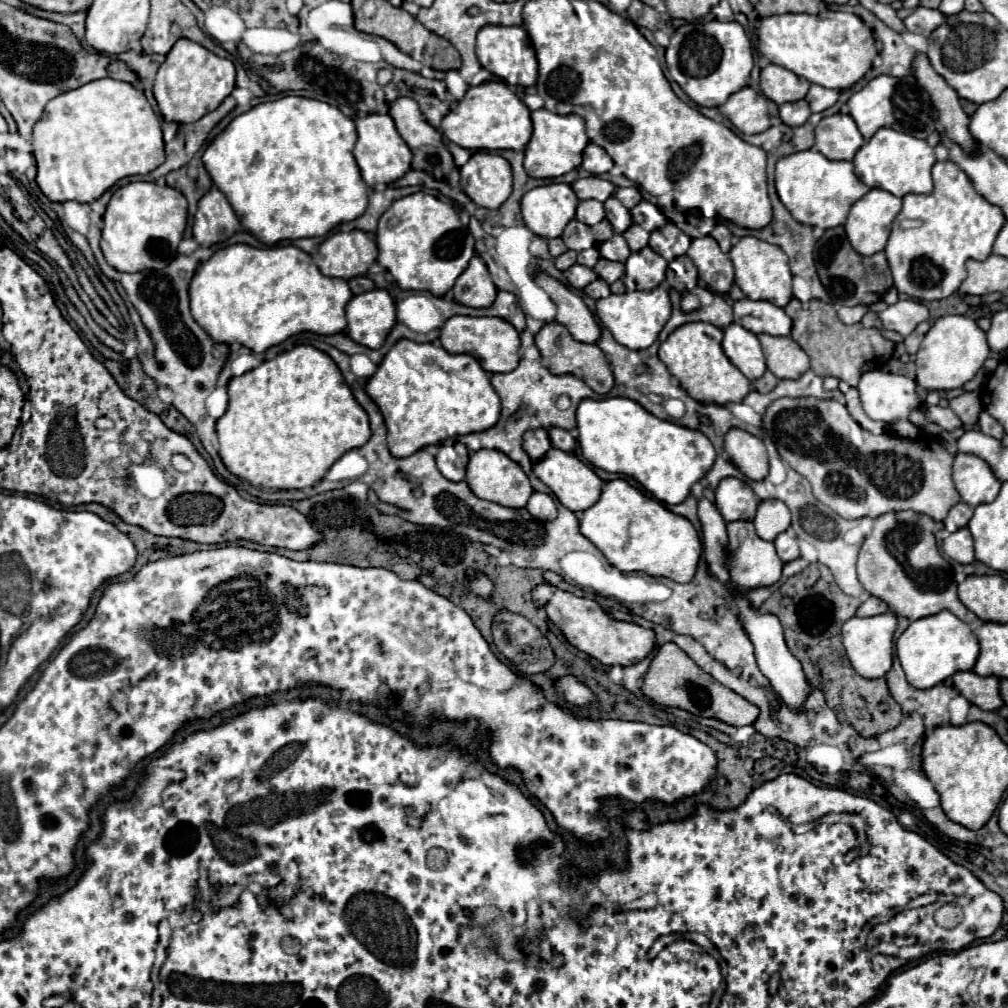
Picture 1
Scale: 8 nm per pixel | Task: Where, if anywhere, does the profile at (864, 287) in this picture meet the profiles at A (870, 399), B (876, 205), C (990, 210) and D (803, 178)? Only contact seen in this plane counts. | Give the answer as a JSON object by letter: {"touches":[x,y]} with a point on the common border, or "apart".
{"A":"apart","B":{"touches":[854,248]},"C":{"touches":[888,267]},"D":{"touches":[834,226]}}

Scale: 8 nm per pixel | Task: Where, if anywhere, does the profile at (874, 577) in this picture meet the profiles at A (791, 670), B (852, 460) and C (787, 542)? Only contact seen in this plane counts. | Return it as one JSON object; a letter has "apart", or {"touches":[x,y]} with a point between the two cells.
{"A":"apart","B":{"touches":[912,511]},"C":"apart"}

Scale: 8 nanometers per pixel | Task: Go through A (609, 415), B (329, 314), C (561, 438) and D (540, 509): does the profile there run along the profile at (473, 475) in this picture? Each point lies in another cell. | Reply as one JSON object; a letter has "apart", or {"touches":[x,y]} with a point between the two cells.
{"A":"apart","B":"apart","C":"apart","D":{"touches":[528,500]}}

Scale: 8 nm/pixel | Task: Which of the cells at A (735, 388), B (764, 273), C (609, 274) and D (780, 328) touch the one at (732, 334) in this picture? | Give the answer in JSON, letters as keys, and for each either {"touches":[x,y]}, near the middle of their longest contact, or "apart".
{"A":{"touches":[731,361]},"B":"apart","C":"apart","D":{"touches":[745,328]}}

